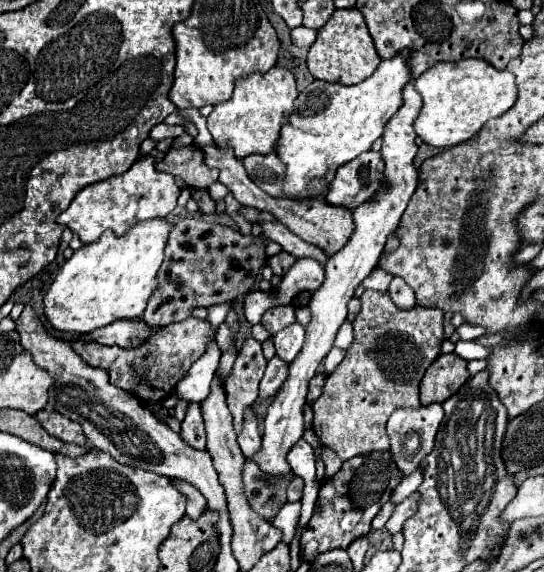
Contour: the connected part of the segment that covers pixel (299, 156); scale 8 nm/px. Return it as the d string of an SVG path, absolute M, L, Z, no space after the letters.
M396 53L392 59L384 59L378 69L362 83L336 85L314 79L294 101L290 123L282 127L278 141L278 157L286 163L284 193L292 199L302 199L308 193L308 181L314 177L334 179L340 165L352 161L360 153L368 151L372 143L382 135L386 121L402 105L402 89L412 81L408 73L408 53Z

